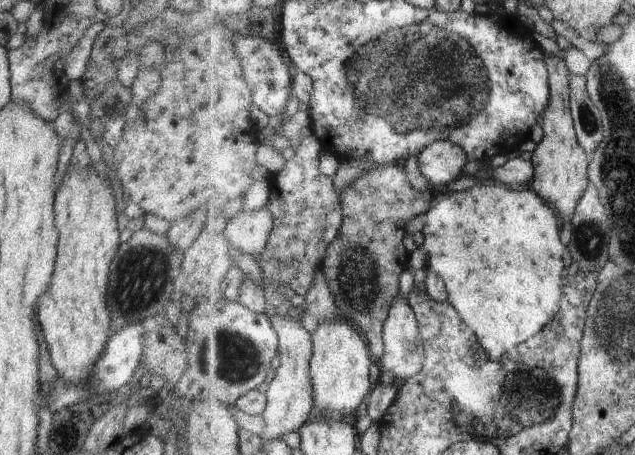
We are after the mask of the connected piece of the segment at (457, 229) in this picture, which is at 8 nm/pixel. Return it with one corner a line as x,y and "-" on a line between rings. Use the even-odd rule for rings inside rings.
478,184
470,191
442,195
440,205
426,216
430,219
422,232
426,233
424,247
428,245
426,249
430,249
432,255
432,269
444,277
450,289
449,301
476,331
494,361
502,361
510,349
536,337
555,321
566,293
564,257
568,247
562,243
556,211
535,189
529,186
526,191
518,191
504,185

